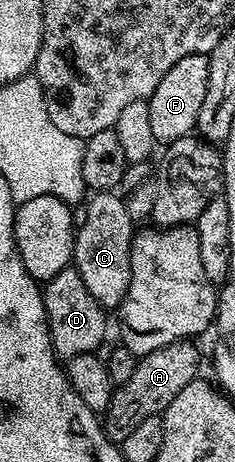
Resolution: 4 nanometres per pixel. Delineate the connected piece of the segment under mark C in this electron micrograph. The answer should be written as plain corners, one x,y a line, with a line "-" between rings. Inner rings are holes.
91,192
85,198
85,205
86,210
83,211
82,217
80,213
80,220
76,225
72,268
78,272
80,279
84,281
84,287
88,287
88,295
92,295
92,299
96,299
96,303
102,305
103,309
114,311
122,302
130,282
130,244
134,241
136,225
128,215
125,200
117,192

